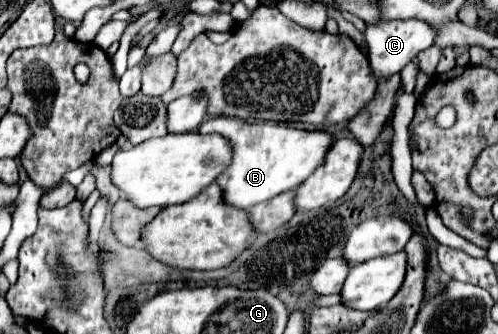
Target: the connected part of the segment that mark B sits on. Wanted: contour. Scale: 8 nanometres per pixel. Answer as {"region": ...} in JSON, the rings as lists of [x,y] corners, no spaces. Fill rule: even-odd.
{"region":[[[215,116],[199,126],[203,134],[221,134],[231,144],[231,162],[219,174],[217,184],[223,192],[223,202],[235,208],[249,210],[251,206],[271,200],[281,192],[295,190],[307,176],[313,174],[315,166],[323,162],[331,142],[335,140],[329,132],[307,132],[287,128],[275,122],[251,124],[239,118]]]}

